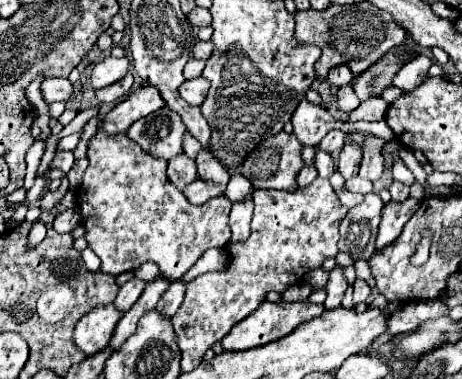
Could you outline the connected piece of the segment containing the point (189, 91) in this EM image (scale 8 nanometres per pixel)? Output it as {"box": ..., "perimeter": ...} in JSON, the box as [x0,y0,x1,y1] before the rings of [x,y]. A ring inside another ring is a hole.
{"box":[180,77,210,105],"perimeter":[[[196,77],[196,79],[188,79],[180,85],[180,97],[184,101],[188,101],[190,105],[202,105],[202,101],[206,99],[206,93],[210,89],[208,79],[204,77]]]}

